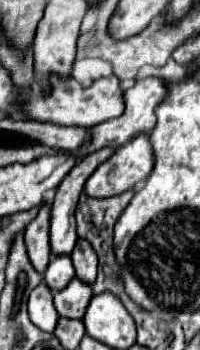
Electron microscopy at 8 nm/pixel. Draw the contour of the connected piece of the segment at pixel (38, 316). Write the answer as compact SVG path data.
M46 284L36 286L28 296L28 316L44 332L52 334L58 322L58 312L52 304L52 292Z

